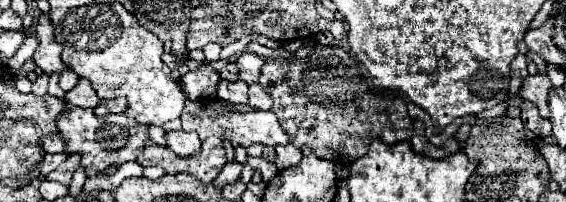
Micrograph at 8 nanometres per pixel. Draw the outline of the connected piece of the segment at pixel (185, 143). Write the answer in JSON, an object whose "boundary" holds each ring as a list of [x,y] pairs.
{"boundary":[[[168,131],[166,133],[166,145],[176,155],[188,157],[200,149],[200,139],[192,131]]]}

